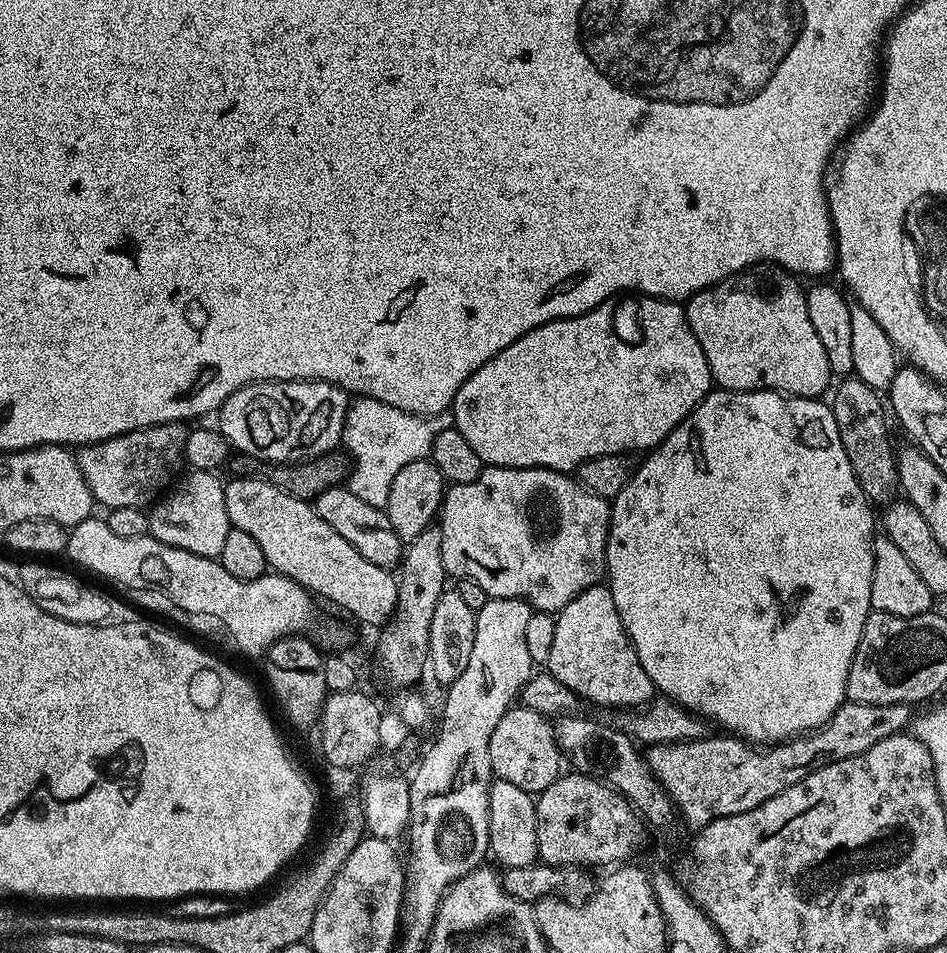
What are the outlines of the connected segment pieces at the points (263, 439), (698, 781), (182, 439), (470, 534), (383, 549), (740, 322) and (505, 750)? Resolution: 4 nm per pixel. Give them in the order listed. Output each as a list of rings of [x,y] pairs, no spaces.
[[[266,380],[248,384],[246,387],[240,388],[234,394],[230,394],[230,398],[226,398],[226,402],[218,409],[218,417],[220,416],[218,431],[237,453],[244,453],[248,456],[253,456],[256,459],[262,459],[270,463],[295,464],[297,461],[312,460],[316,456],[331,453],[333,449],[341,443],[344,434],[344,419],[348,413],[349,403],[349,393],[345,392],[342,388],[336,387],[335,384],[326,384],[322,380]]]
[[[845,702],[840,705],[839,710],[821,728],[816,729],[815,732],[809,732],[807,735],[794,736],[790,740],[781,740],[779,744],[768,746],[753,746],[747,740],[741,740],[731,734],[720,734],[724,736],[716,736],[716,734],[709,734],[706,738],[701,740],[683,740],[677,744],[653,744],[647,749],[646,759],[648,761],[648,769],[651,770],[652,775],[663,788],[664,793],[672,799],[675,804],[679,819],[685,820],[686,823],[692,827],[692,830],[699,830],[709,824],[711,820],[717,820],[723,816],[733,816],[734,814],[742,814],[746,810],[754,810],[758,806],[762,806],[762,802],[766,802],[770,798],[774,798],[774,794],[778,794],[782,790],[786,790],[790,786],[794,786],[794,782],[802,782],[802,778],[806,778],[814,770],[818,770],[822,766],[830,766],[830,762],[842,762],[842,758],[854,758],[858,754],[862,754],[866,750],[870,750],[870,746],[874,746],[874,742],[882,742],[882,738],[890,738],[891,736],[901,735],[905,731],[904,728],[909,727],[910,721],[913,719],[914,712],[907,704],[853,704]]]
[[[183,423],[155,424],[97,444],[83,445],[79,449],[78,459],[86,486],[90,486],[92,491],[93,501],[97,505],[105,504],[108,510],[151,505],[181,475],[180,468],[185,467],[184,447],[188,434],[189,429]]]
[[[485,467],[474,482],[451,485],[444,493],[444,502],[438,513],[438,526],[442,530],[442,566],[449,577],[463,578],[478,582],[482,590],[493,600],[510,598],[511,600],[526,600],[537,612],[553,614],[565,608],[570,601],[578,598],[584,588],[592,588],[601,583],[606,572],[604,551],[608,541],[609,501],[603,500],[598,494],[586,490],[579,480],[563,472],[555,472],[553,468],[493,468]]]
[[[347,486],[324,490],[314,499],[314,507],[322,522],[334,526],[334,530],[338,530],[338,534],[342,534],[342,538],[346,538],[346,542],[350,542],[350,546],[362,554],[362,558],[374,562],[374,566],[391,569],[401,563],[402,542],[394,535],[394,526],[390,526],[390,518],[383,508],[362,502],[362,498],[358,498],[358,494],[351,492]]]
[[[745,270],[737,276],[726,278],[713,288],[695,292],[683,305],[690,330],[694,330],[694,338],[698,338],[702,354],[706,354],[713,381],[721,389],[730,392],[775,390],[789,396],[823,397],[823,392],[829,391],[828,380],[833,379],[833,374],[830,362],[826,362],[826,350],[822,350],[822,341],[810,323],[805,289],[800,288],[801,281],[787,270],[760,271],[764,270]]]
[[[509,708],[502,722],[494,726],[494,734],[490,734],[490,766],[493,777],[514,782],[518,790],[533,794],[546,790],[546,786],[550,786],[561,775],[560,760],[562,764],[562,753],[556,744],[553,721],[529,708]]]

